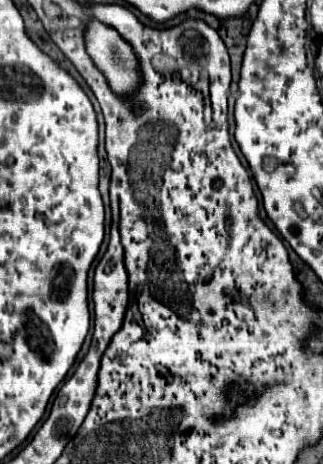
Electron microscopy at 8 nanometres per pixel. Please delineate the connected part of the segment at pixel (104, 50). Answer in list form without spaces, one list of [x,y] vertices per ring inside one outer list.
[[[92,21],[86,31],[86,47],[98,69],[106,75],[114,93],[132,93],[140,83],[136,57],[126,41],[114,29]]]

